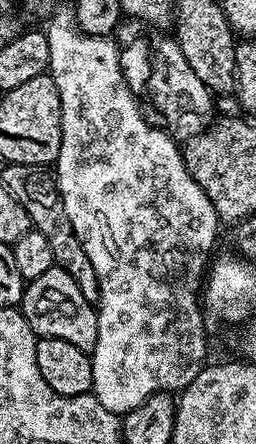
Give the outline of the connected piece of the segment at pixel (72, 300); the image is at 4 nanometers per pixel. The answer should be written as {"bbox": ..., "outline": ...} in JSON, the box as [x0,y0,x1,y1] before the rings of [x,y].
{"bbox":[19,266,97,353],"outline":[[[55,266],[39,274],[39,278],[28,281],[19,310],[25,315],[27,326],[31,326],[34,336],[63,338],[63,342],[71,342],[71,346],[79,346],[79,350],[92,353],[97,337],[97,310],[87,298],[83,298],[67,270]]]}

